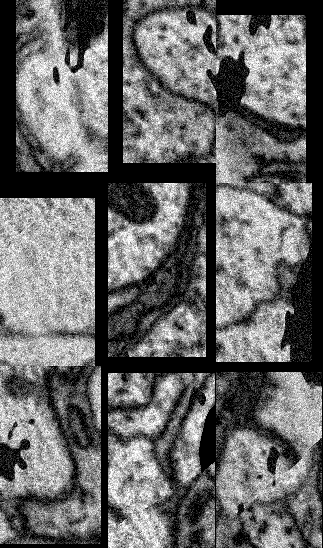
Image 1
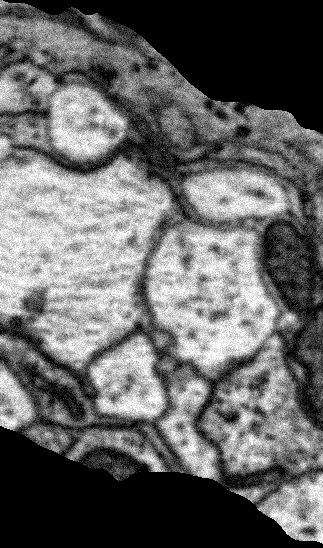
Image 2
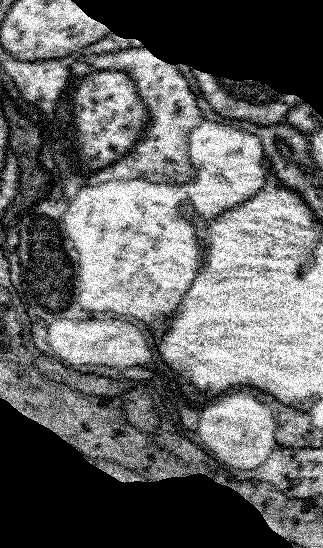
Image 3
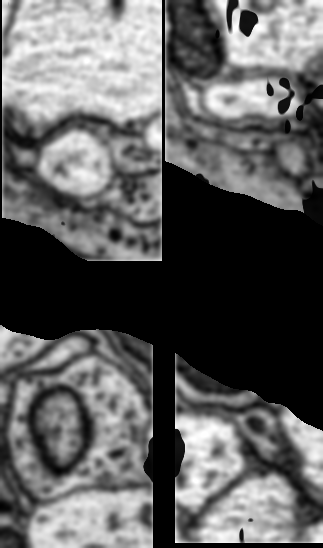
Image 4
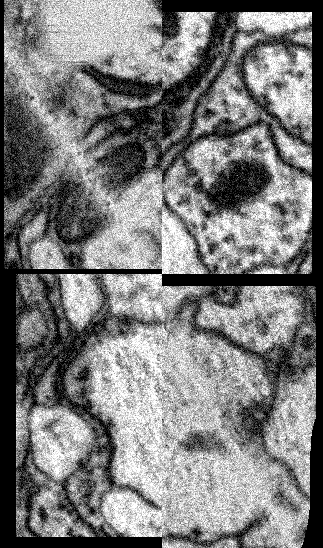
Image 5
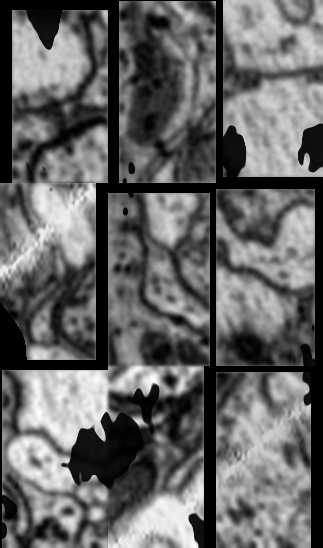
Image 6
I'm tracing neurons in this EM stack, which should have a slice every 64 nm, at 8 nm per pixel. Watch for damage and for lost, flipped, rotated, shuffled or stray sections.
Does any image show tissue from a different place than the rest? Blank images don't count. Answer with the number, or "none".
none

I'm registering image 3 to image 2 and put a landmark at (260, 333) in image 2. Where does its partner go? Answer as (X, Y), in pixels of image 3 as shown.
(87, 202)

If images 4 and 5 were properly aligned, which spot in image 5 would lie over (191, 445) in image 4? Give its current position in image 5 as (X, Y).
(261, 293)

